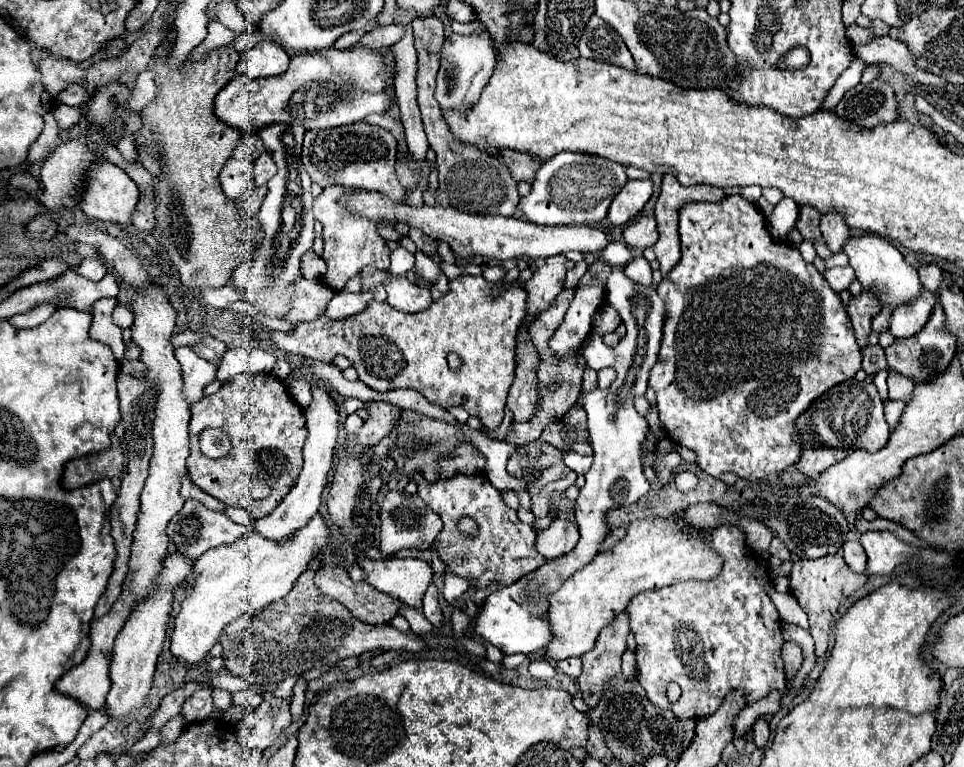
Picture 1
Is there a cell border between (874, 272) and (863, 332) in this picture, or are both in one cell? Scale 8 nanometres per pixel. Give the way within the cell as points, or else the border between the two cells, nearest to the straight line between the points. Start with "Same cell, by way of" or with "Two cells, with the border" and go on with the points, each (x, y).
Two cells, with the border (863, 288), (871, 288), (871, 290), (875, 293), (875, 296), (877, 296), (877, 298), (880, 300), (881, 306), (884, 308)

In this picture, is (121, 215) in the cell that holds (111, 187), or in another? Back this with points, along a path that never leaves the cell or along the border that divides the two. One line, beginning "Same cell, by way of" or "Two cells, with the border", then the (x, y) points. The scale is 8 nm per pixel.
Same cell, by way of (117, 201)

